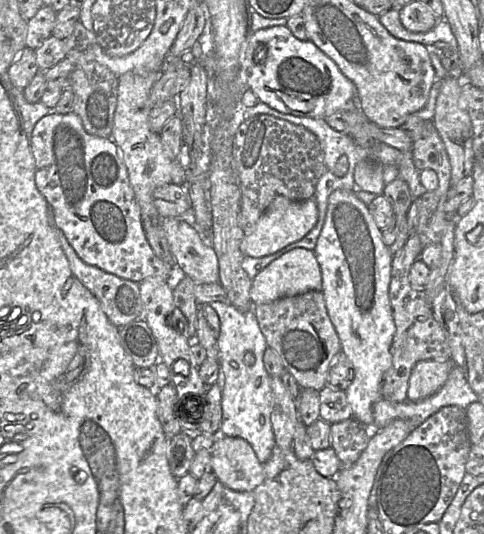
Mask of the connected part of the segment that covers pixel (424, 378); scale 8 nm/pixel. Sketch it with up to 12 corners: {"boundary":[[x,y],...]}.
{"boundary":[[418,361],[409,377],[408,399],[438,391],[453,367],[446,361]]}

